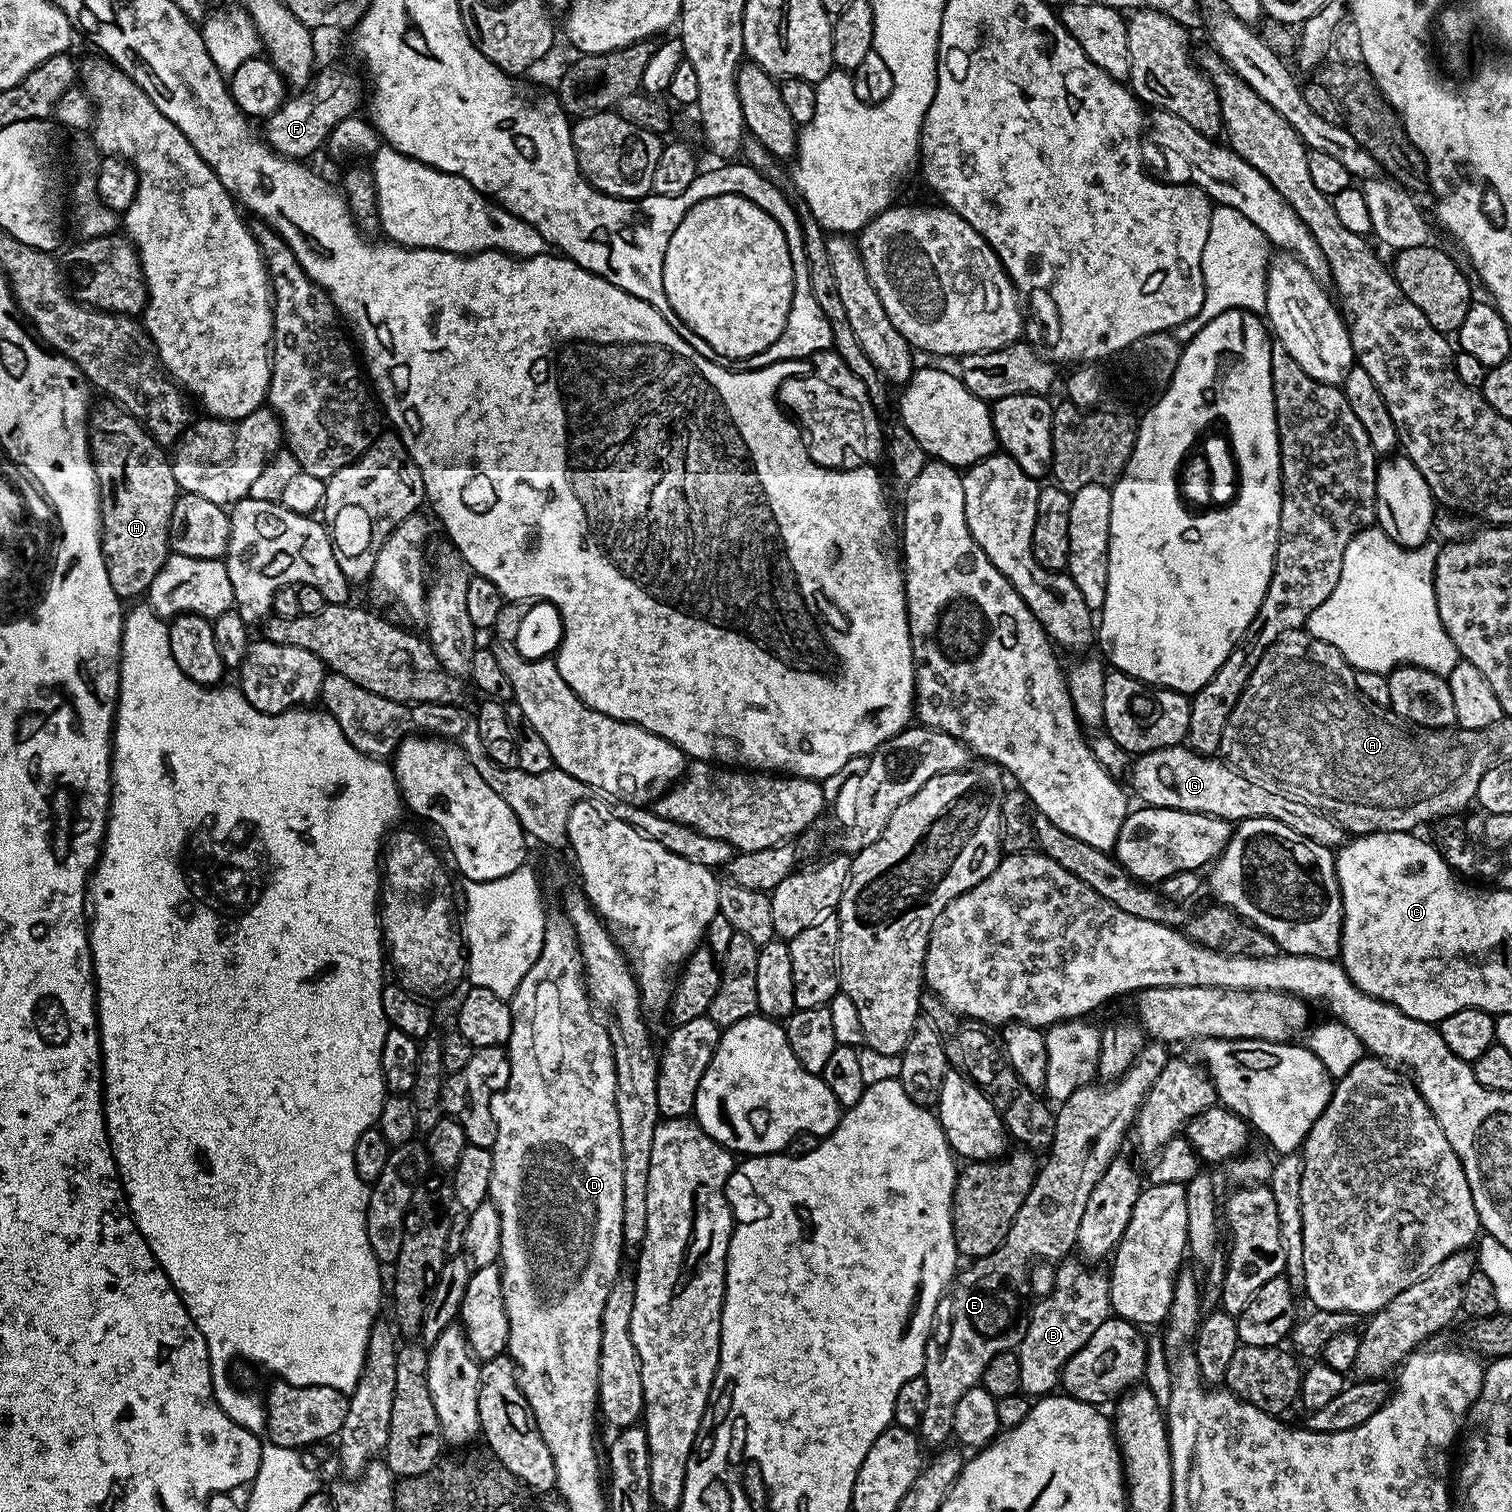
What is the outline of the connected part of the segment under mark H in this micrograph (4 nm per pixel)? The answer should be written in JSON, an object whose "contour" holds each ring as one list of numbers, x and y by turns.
{"contour":[[104,402,97,412,95,409,91,413,88,447,96,468,96,481,100,483,100,549,104,552,110,586,114,586,114,594,121,598,143,597,170,555,168,527,178,495,172,465,165,449,157,444,147,428,115,402]]}

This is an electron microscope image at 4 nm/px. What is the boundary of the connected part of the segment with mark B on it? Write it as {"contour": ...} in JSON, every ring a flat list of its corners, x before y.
{"contour":[[1065,1259,1057,1267,1056,1281,1054,1282,1052,1293,1037,1299,1035,1301,1036,1305,1033,1303,1030,1308,1028,1329,1018,1349,1020,1358,1020,1392,1029,1398,1049,1395,1055,1389,1052,1387,1055,1384,1057,1387,1061,1383,1064,1363,1078,1350,1082,1350,1082,1346,1086,1346,1086,1342,1094,1334,1094,1330,1098,1330,1098,1326,1102,1326,1102,1322,1109,1319,1112,1312,1112,1303,1108,1297,1107,1275,1103,1271,1100,1273,1096,1269,1099,1267,1089,1266,1079,1259,1076,1259,1077,1261,1072,1259]]}

